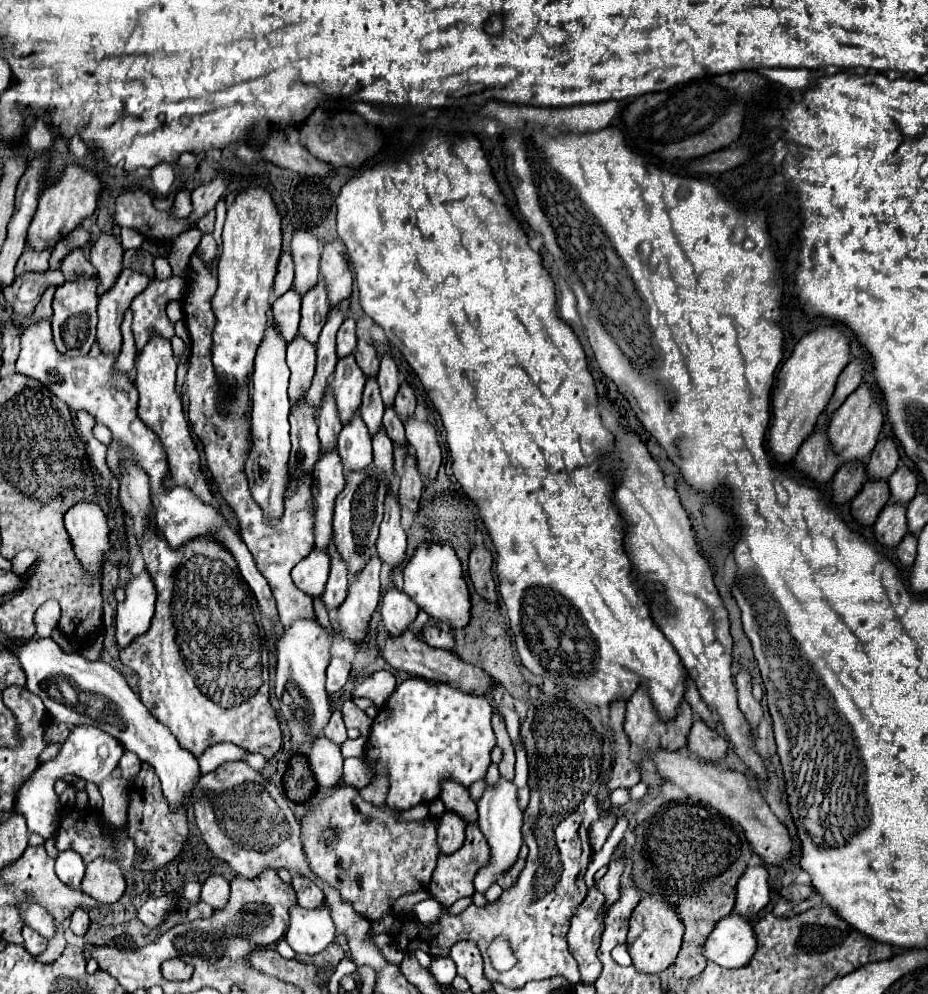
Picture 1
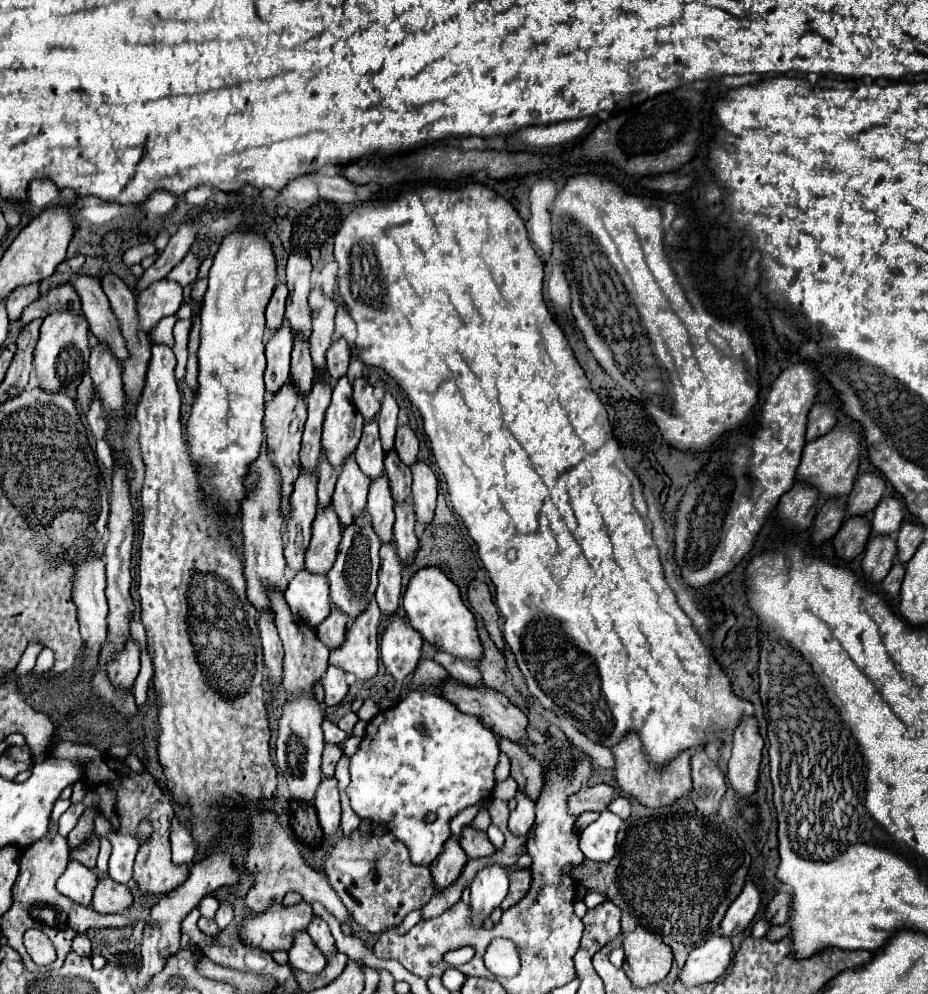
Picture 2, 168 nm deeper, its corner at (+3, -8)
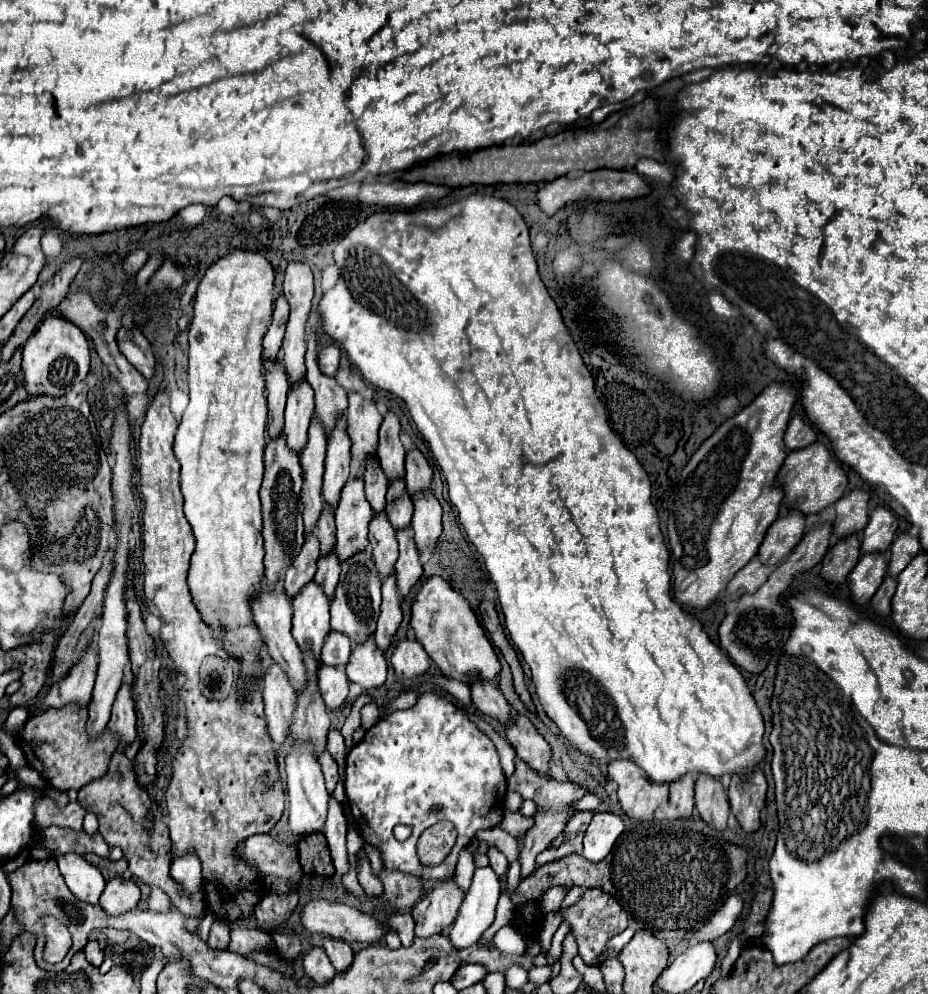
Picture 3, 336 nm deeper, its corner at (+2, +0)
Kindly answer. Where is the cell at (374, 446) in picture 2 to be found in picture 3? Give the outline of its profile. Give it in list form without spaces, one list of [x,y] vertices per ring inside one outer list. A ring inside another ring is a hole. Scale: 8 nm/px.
[[[374,457],[366,459],[366,471],[364,471],[364,483],[366,483],[366,499],[370,501],[372,509],[384,509],[386,507],[386,489],[388,489],[388,479],[384,469]]]

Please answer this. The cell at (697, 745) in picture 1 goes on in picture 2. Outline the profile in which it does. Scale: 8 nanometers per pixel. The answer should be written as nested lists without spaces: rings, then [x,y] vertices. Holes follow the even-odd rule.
[[[705,749],[695,751],[691,759],[691,775],[693,775],[691,799],[695,807],[705,815],[715,815],[719,811],[719,803],[727,787],[717,763],[713,763],[707,757]]]

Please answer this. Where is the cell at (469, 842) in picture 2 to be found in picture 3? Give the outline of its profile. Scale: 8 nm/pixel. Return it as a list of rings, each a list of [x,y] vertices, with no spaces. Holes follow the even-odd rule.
[[[492,845],[488,847],[486,855],[488,855],[488,859],[490,859],[490,867],[492,867],[498,875],[504,875],[506,869],[508,869],[508,859],[506,859],[498,849],[494,849]]]

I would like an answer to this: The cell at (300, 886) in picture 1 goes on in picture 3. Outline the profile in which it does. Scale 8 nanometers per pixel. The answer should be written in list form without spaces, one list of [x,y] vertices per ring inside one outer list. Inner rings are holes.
[[[324,937],[322,947],[324,947],[324,951],[326,951],[328,959],[334,963],[336,971],[344,971],[344,969],[350,965],[350,961],[352,961],[352,953],[354,953],[354,951],[352,951],[352,949],[350,949],[350,945],[348,945],[348,943],[344,943],[342,939]]]

